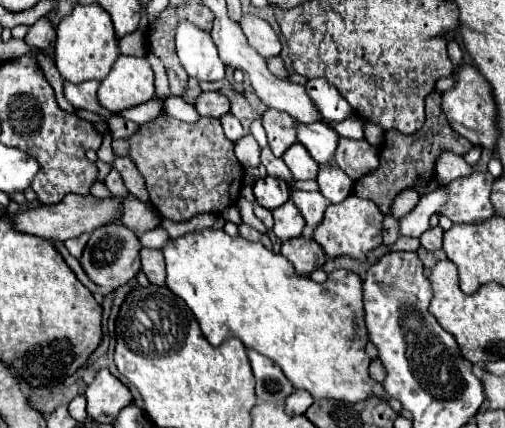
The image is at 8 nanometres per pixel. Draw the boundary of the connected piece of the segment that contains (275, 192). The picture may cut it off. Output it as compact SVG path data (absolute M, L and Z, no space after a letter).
M273 176L257 180L253 186L253 194L255 194L257 204L261 204L267 210L275 210L289 200L287 184L279 178L273 178Z

